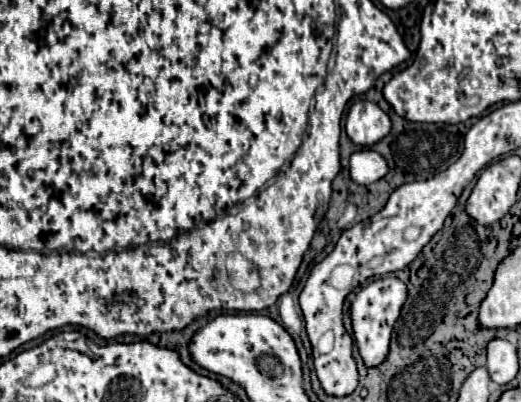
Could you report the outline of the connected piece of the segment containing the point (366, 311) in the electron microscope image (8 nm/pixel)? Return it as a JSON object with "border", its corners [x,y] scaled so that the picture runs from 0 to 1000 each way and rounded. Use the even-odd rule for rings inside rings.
{"border":[[[758,687],[720,692],[681,731],[670,781],[674,781],[678,836],[685,846],[693,896],[704,915],[724,915],[731,900],[739,900],[739,891],[747,881],[754,806],[762,801],[762,791],[770,781],[770,761],[777,756],[777,741],[781,741],[781,711],[777,711],[777,701],[770,701]]]}

